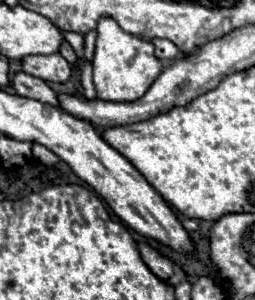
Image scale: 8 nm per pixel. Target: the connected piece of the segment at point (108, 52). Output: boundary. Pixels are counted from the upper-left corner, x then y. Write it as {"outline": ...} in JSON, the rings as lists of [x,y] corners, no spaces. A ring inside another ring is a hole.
{"outline":[[[109,16],[99,18],[97,46],[93,58],[93,84],[99,100],[131,102],[141,98],[153,80],[161,74],[163,62],[155,58],[155,46],[139,36],[123,32],[123,28]]]}

